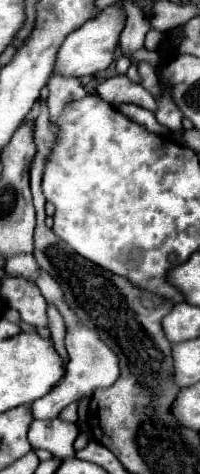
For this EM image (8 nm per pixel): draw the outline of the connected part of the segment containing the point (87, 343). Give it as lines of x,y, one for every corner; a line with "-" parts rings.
44,270
40,272
38,288
40,288
42,296
46,298
46,302
48,304
54,304
58,308
58,312
62,314
64,322
66,322
66,338
64,338
64,344
66,344
66,350
68,350
66,376
60,380
60,384
54,386
54,390
50,390
46,396
38,398
32,404
34,418
44,420
44,418
56,418
60,414
60,410
64,406
68,406
70,402
76,402
76,400
80,400
84,396
90,396
98,388
112,386
118,380
118,376
120,376
120,368
118,368
118,356
114,356
114,352
110,352
110,348
100,340
100,336
92,328
80,324
76,312
64,300
64,292
58,286
58,282
52,276
48,276

